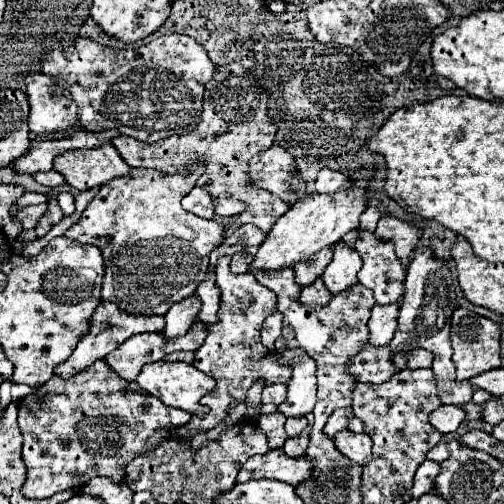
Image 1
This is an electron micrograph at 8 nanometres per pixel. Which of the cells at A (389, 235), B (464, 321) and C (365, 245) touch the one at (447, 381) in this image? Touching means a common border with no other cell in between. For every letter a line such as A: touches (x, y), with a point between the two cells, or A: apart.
A: touches (411, 257)
B: touches (452, 350)
C: touches (403, 285)

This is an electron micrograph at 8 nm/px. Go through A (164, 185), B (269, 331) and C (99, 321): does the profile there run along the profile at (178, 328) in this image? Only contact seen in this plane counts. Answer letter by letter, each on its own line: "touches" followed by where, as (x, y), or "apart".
A: touches (177, 302)
B: apart
C: touches (165, 323)

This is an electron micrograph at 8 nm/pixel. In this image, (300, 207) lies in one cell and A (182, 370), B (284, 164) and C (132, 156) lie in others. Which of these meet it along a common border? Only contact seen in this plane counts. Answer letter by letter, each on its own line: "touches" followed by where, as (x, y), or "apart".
A: apart
B: touches (297, 200)
C: touches (277, 219)

